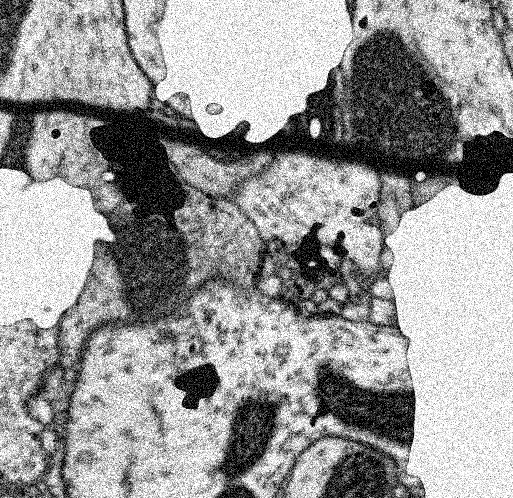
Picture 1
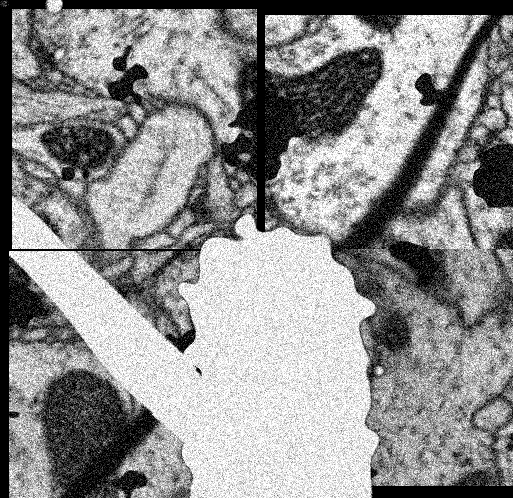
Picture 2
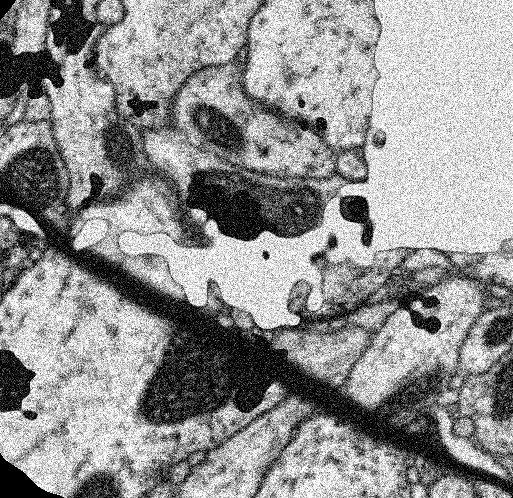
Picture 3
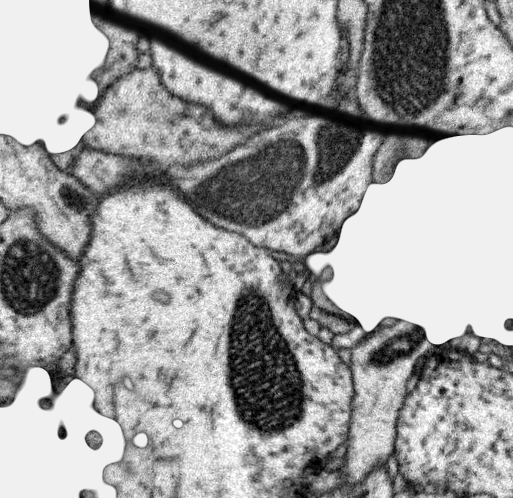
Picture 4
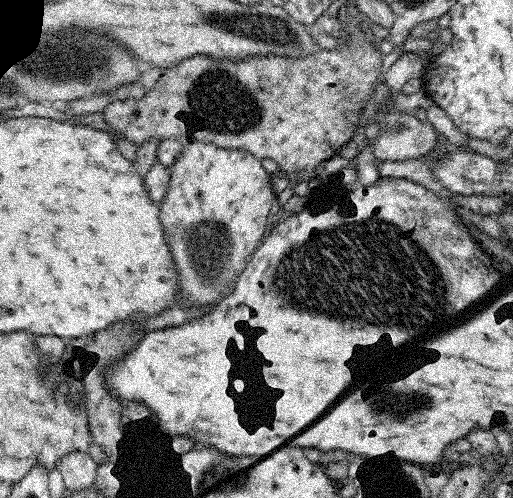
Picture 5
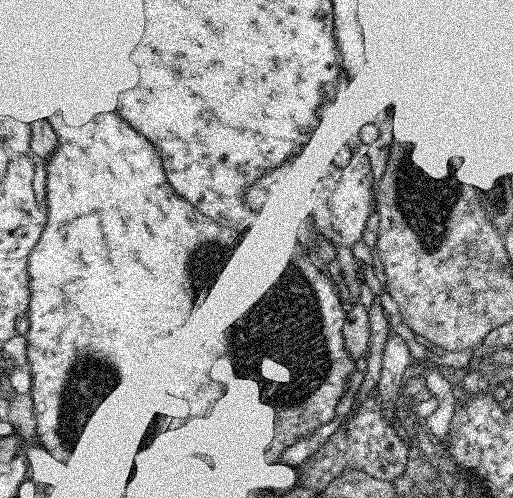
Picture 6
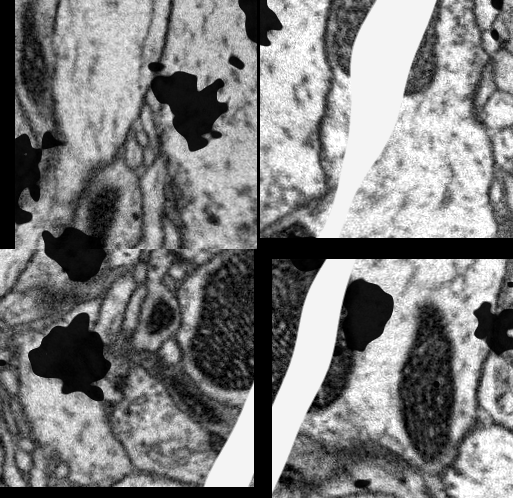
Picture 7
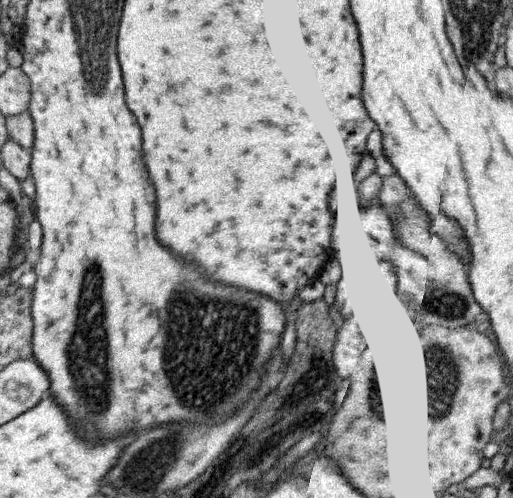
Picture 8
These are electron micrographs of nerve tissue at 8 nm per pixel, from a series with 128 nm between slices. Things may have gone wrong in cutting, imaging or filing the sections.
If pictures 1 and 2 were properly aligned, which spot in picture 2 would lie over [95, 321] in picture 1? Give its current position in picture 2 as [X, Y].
[430, 179]

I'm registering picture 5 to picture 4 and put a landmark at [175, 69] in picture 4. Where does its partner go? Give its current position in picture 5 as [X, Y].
[86, 313]

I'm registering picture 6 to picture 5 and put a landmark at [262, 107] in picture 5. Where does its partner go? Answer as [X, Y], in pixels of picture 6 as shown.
[422, 222]

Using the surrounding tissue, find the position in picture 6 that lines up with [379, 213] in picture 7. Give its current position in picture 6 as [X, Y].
[140, 226]

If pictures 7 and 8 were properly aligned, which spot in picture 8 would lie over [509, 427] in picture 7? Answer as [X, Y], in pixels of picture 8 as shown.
[2, 432]

